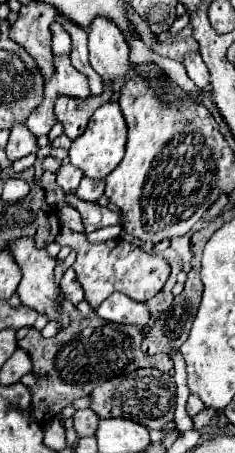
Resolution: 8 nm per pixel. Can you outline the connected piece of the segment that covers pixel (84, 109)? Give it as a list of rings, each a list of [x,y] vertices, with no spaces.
[[[104,80],[104,92],[100,96],[88,96],[84,100],[70,98],[70,96],[58,96],[54,104],[54,112],[58,120],[64,124],[64,134],[72,140],[78,138],[86,130],[90,116],[96,108],[106,104],[112,98],[112,82]]]

